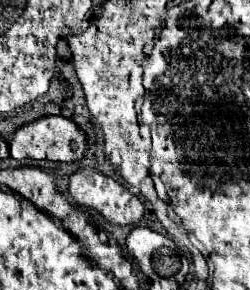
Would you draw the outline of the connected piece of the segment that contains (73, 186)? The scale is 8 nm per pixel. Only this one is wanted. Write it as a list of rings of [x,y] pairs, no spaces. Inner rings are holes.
[[[83,168],[71,176],[69,194],[77,204],[95,208],[113,224],[137,224],[145,214],[145,206],[135,194],[93,168]]]

